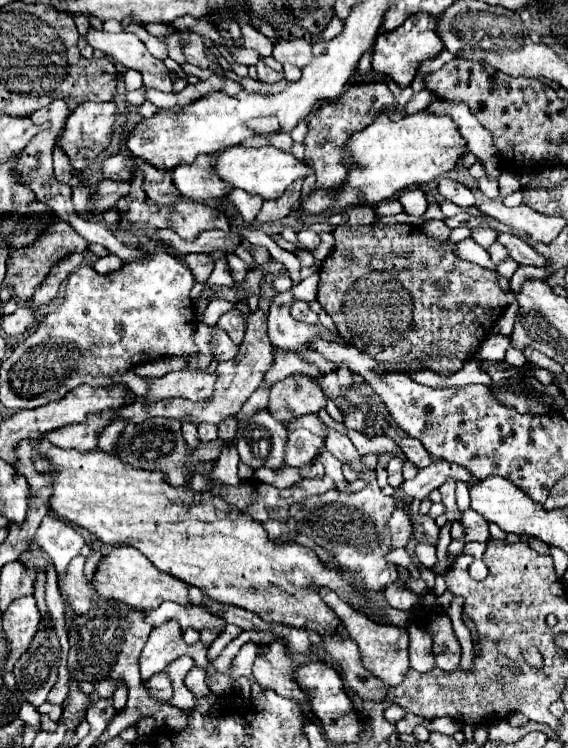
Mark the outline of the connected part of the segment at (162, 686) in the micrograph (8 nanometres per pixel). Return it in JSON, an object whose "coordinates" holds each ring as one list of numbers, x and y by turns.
{"coordinates":[[166,672,154,674,150,680,144,682,144,686,148,688,148,692,152,692,152,696,160,696,162,700,172,700,172,680,168,678]]}

